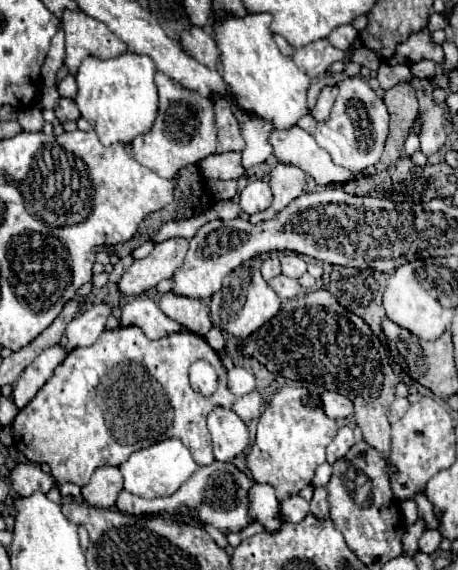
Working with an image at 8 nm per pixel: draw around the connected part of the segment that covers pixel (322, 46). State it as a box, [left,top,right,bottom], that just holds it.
[294,39,344,77]

